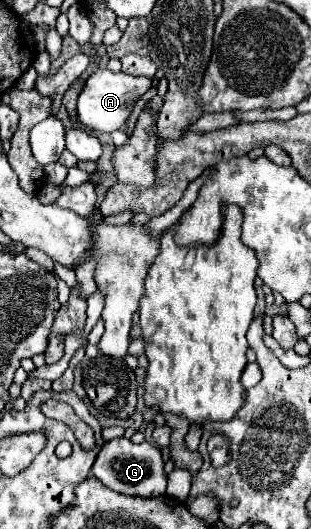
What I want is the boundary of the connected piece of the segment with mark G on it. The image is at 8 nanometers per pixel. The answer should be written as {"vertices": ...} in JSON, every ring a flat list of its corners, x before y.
{"vertices":[[113,438,107,440,91,468,93,476,99,478,107,488,125,494,125,496,139,496,139,498,155,498,165,494,165,472,163,472,163,460,161,452,157,452,157,446,149,442,133,444,127,438]]}

